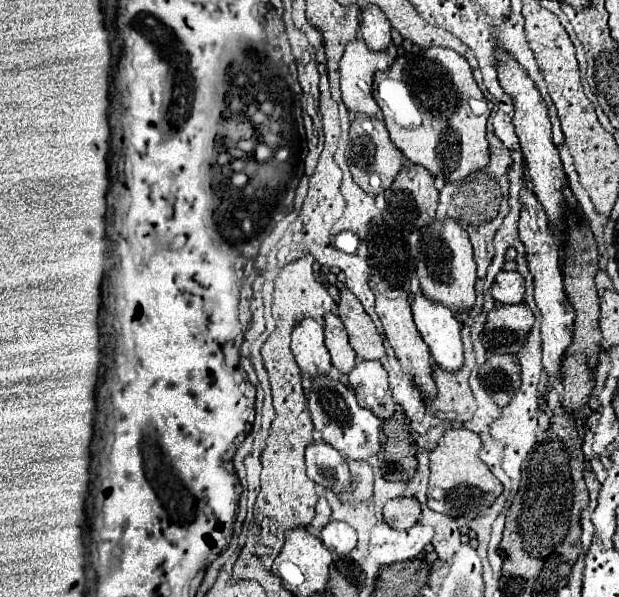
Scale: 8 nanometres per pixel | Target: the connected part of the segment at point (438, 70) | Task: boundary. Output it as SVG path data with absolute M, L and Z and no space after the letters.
M434 47L422 51L416 57L414 55L404 55L404 57L396 59L392 69L388 71L388 77L398 79L408 87L408 91L412 93L412 97L414 97L418 109L420 109L420 115L422 115L422 127L406 131L402 141L394 143L410 163L414 163L414 165L418 163L424 169L428 169L428 173L432 177L444 177L446 181L458 181L458 179L468 177L470 173L488 165L488 161L490 161L490 145L486 141L488 111L478 117L470 109L470 99L480 99L482 101L484 95L478 89L478 85L474 81L474 75L472 75L472 69L462 55L458 55L452 49L434 49Z

